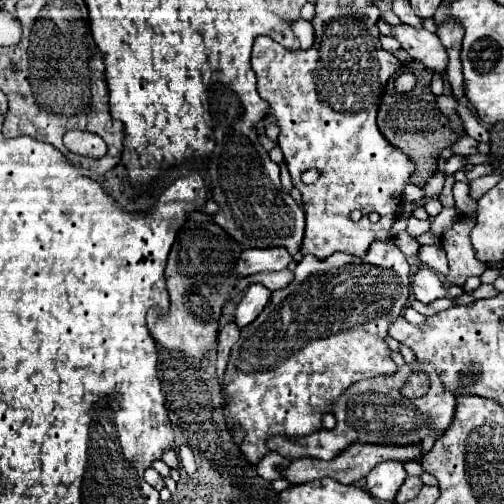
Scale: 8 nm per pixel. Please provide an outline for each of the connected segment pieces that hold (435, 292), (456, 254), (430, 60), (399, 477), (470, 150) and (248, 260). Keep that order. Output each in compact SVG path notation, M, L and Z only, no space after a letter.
M420 268L416 274L414 274L414 280L412 280L412 288L414 288L414 296L416 300L420 302L434 302L436 298L452 297L444 288L442 284L442 278L430 270L430 268Z
M458 218L456 224L442 234L442 246L448 254L448 282L462 286L466 278L480 276L486 270L486 264L476 258L474 246L470 244L470 232L474 228L474 220Z
M396 26L394 38L402 48L414 58L420 60L432 74L444 74L448 66L448 52L440 44L440 38L428 30L416 30L412 26Z
M384 462L366 476L366 488L374 498L392 502L404 480L406 470L400 462Z
M462 136L456 144L454 144L454 152L456 154L464 154L464 156L470 156L470 154L476 154L478 152L478 142L470 136Z
M246 248L238 260L238 276L250 276L264 270L284 270L292 262L286 248Z

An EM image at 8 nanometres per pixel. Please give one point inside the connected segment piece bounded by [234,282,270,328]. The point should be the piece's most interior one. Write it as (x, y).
(256, 296)

